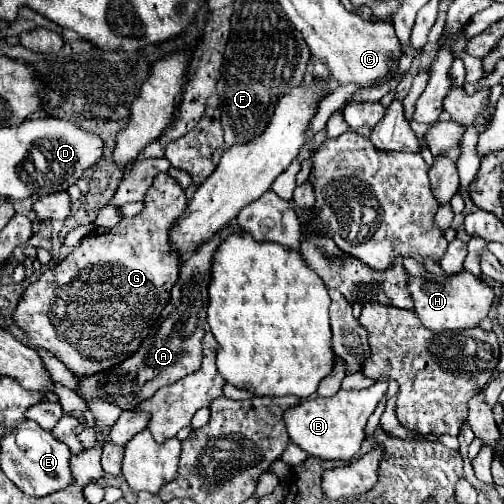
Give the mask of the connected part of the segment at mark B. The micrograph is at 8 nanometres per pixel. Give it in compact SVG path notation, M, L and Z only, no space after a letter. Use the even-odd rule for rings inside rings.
M375 382L365 390L339 390L331 398L309 398L301 404L285 410L285 424L291 442L303 448L309 456L325 460L349 462L361 448L367 418L375 412L379 400L385 396L387 384Z

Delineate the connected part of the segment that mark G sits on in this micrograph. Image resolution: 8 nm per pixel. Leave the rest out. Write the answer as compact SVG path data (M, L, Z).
M169 172L157 174L157 176L153 178L153 184L149 186L145 198L143 198L143 206L145 206L145 208L143 208L137 216L133 216L133 218L123 218L123 220L121 220L117 226L113 226L113 228L95 228L95 230L93 230L87 238L83 238L83 242L81 242L71 254L67 254L55 268L45 270L39 280L31 282L31 284L27 286L23 298L21 298L21 302L19 302L17 310L15 310L15 314L13 314L15 324L17 324L17 326L23 330L23 334L25 334L25 344L27 344L29 348L43 348L43 350L51 352L51 354L53 354L57 360L61 360L75 376L91 376L91 374L109 370L109 368L117 366L117 362L121 362L121 360L133 356L133 354L137 352L137 348L141 346L141 342L143 342L143 340L147 338L147 334L151 332L151 328L153 328L153 324L157 322L157 318L161 316L161 310L167 306L167 302L169 302L169 292L171 292L173 284L175 284L177 278L179 278L179 262L181 262L181 260L179 260L179 254L175 254L173 248L171 248L169 230L171 230L173 222L177 220L177 216L181 216L181 214L185 212L187 204L189 204L189 200L187 200L185 190L181 188L181 184L179 184Z

